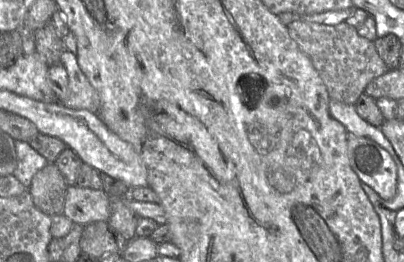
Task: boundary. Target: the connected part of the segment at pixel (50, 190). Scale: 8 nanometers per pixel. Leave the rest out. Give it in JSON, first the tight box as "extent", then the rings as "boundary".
{"extent":[28,163,68,217],"boundary":[[[48,163],[33,176],[28,191],[34,204],[52,217],[64,214],[68,186],[55,163]]]}

